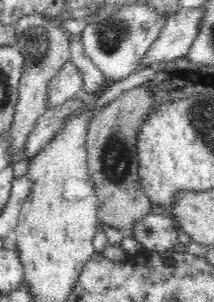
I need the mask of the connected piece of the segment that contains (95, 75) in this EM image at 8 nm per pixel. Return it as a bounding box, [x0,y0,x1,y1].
[67,33,113,98]

